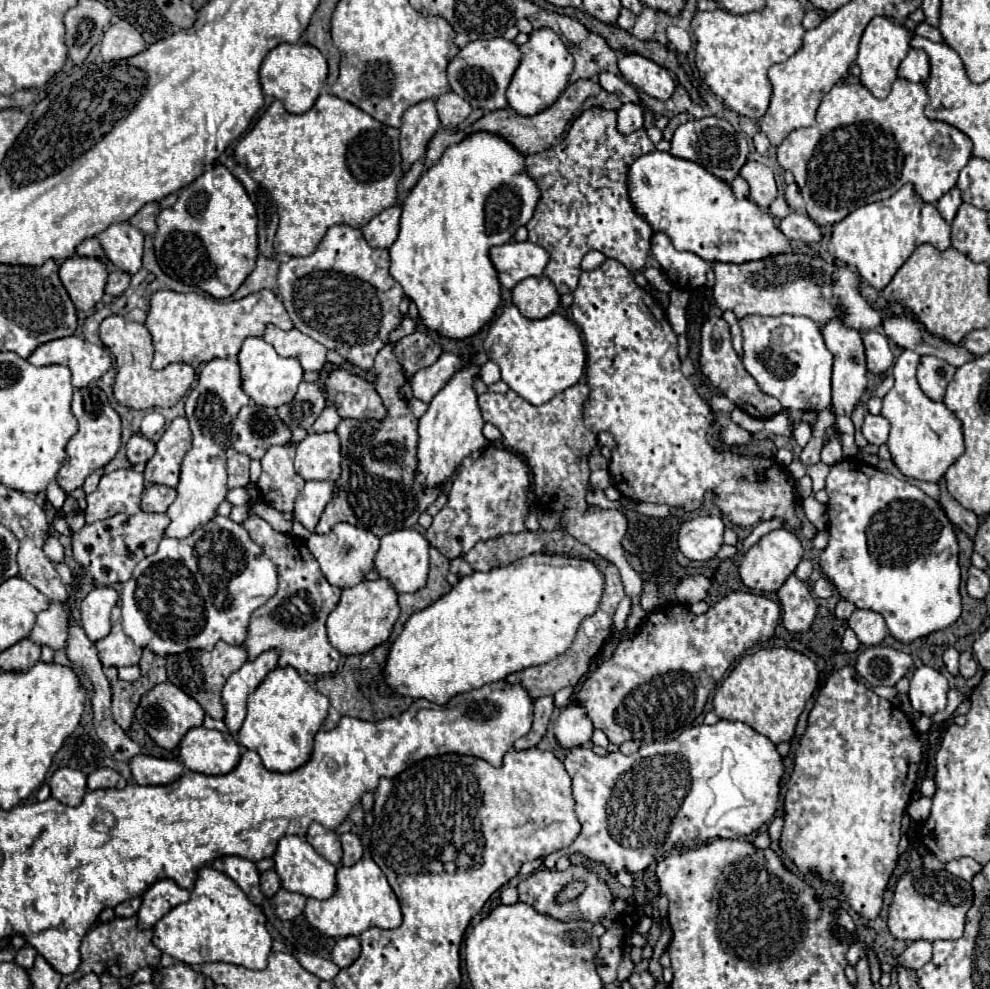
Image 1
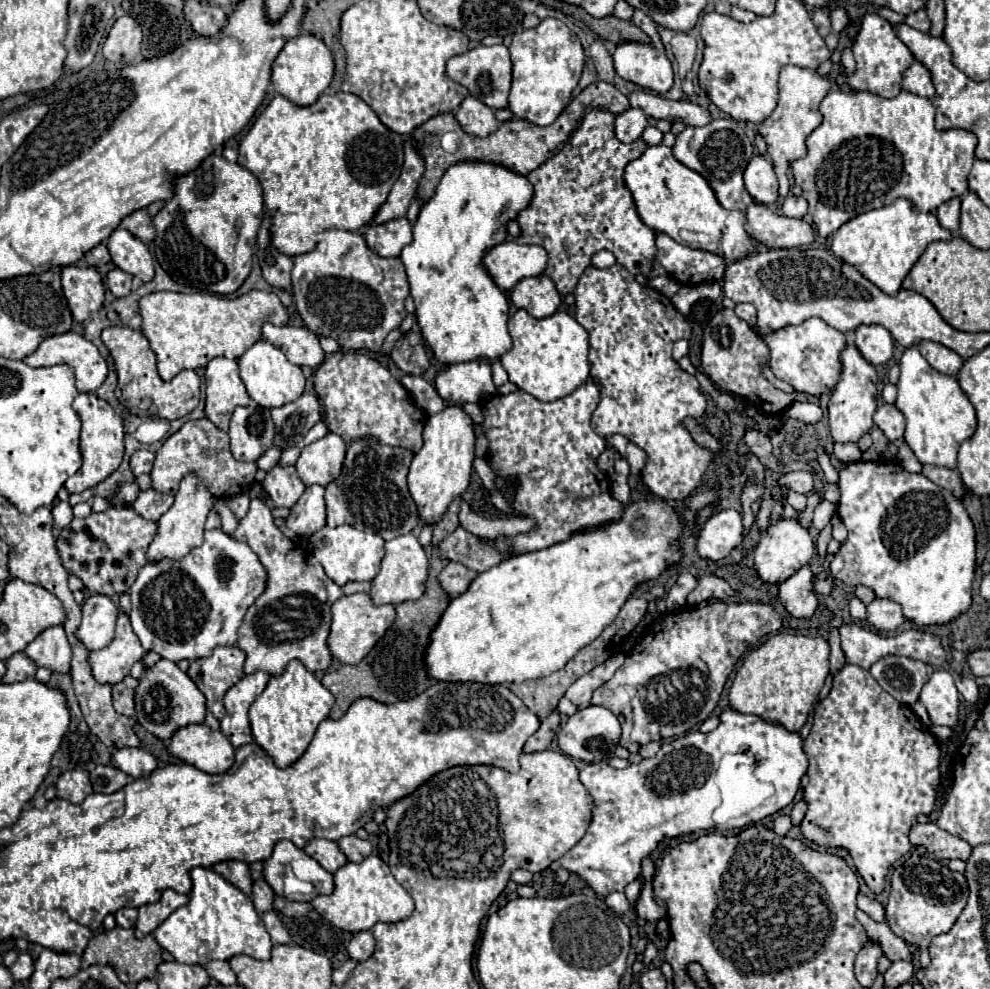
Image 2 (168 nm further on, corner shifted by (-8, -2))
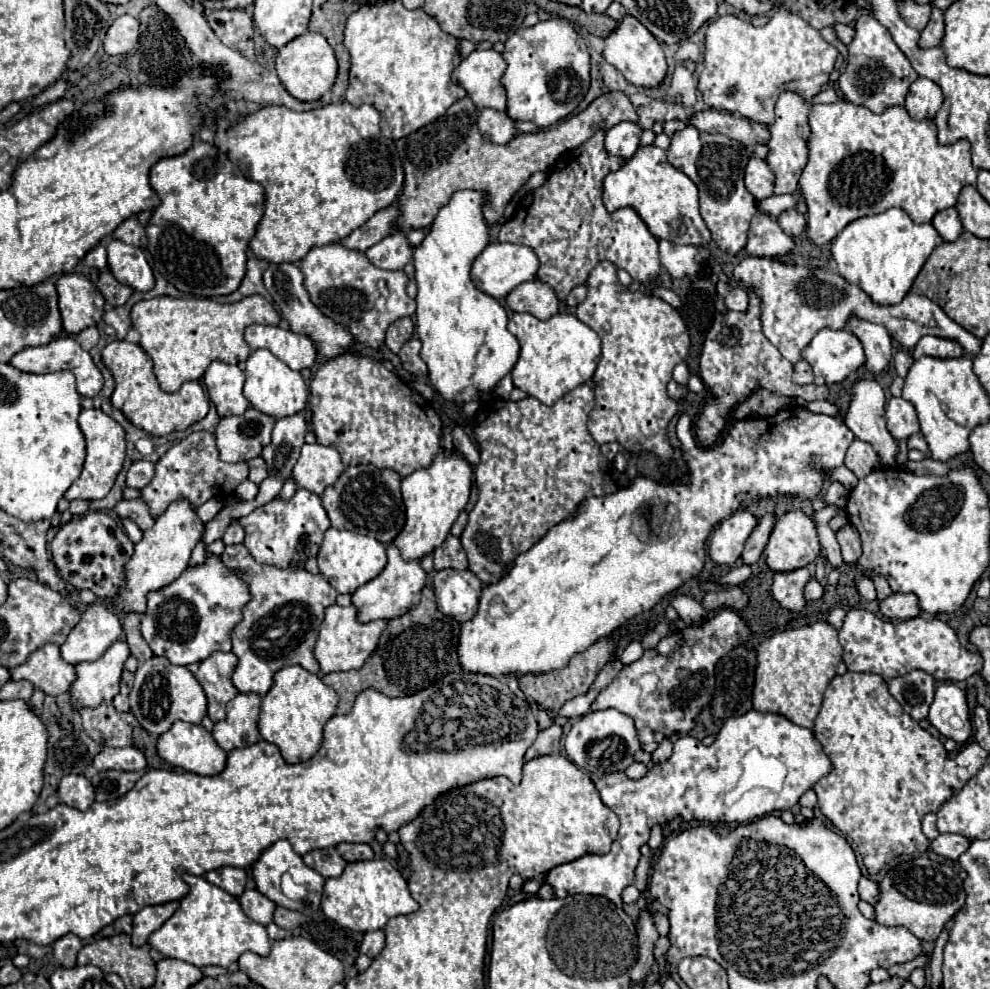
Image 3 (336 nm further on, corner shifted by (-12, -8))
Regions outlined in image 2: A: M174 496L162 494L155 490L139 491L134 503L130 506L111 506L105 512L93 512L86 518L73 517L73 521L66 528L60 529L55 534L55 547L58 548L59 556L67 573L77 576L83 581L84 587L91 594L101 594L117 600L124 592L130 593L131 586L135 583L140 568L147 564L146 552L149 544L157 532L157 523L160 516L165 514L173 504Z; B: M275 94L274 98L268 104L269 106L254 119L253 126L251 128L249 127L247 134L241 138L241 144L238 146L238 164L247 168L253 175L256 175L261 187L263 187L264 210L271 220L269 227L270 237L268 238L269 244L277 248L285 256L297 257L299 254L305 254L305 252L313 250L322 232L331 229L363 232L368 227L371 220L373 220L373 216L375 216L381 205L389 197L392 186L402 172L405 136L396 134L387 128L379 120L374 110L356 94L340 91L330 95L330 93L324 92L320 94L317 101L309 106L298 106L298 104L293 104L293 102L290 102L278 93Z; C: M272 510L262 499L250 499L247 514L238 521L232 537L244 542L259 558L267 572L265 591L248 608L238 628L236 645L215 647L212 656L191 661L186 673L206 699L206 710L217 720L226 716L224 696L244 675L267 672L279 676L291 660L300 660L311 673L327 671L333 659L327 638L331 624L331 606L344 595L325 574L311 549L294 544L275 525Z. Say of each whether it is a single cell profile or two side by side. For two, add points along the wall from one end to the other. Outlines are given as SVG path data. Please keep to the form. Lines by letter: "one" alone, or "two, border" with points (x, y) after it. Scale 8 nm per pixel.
A: two, border (127, 507), (130, 507), (144, 519), (155, 521)
B: one
C: two, border (235, 646), (241, 650), (245, 657), (242, 663), (244, 674)

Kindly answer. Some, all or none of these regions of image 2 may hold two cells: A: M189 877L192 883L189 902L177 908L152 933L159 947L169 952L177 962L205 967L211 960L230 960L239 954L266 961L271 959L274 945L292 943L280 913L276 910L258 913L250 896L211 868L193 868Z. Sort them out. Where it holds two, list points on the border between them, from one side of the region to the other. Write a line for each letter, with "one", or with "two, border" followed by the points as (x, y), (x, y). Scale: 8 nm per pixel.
A: two, border (261, 914), (259, 917), (273, 945)

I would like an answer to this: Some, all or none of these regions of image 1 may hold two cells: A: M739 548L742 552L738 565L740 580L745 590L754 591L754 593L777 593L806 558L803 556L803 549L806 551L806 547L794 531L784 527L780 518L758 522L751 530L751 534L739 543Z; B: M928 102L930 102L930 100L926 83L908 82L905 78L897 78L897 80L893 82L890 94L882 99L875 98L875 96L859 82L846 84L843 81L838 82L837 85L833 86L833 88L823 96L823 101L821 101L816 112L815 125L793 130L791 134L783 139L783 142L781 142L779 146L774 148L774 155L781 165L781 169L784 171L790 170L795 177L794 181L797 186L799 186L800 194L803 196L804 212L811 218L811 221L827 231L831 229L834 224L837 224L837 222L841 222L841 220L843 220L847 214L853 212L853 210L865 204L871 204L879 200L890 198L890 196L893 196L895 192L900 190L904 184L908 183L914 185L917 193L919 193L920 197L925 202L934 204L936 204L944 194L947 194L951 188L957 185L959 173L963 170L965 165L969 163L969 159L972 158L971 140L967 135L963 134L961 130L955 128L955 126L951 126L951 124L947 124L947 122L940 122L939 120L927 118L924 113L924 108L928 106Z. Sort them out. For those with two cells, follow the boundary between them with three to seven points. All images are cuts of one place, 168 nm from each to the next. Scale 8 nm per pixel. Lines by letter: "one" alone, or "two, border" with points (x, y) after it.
A: two, border (783, 527), (778, 527), (765, 533), (742, 554)
B: one

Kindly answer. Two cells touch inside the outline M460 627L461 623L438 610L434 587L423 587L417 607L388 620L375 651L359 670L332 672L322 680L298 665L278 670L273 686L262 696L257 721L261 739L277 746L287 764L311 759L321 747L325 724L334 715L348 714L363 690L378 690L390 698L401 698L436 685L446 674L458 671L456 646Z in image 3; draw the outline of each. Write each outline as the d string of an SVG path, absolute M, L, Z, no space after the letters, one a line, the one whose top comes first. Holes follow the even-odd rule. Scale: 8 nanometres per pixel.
M428 585L423 587L421 601L417 607L406 612L403 616L388 620L387 628L382 632L379 643L375 651L367 658L365 664L359 670L346 670L342 672L332 672L322 678L322 682L335 690L339 697L339 703L336 709L336 715L342 716L348 714L357 699L357 695L363 690L373 689L385 694L390 698L401 698L411 694L419 693L438 681L446 677L453 671L458 671L458 657L456 657L456 646L458 644L461 623L456 622L454 618L445 616L438 610L434 587Z
M298 665L285 666L277 671L273 686L262 696L257 721L259 735L262 740L279 748L279 753L287 764L305 762L321 747L324 726L336 715L338 703L339 697L335 690L326 686L319 676Z

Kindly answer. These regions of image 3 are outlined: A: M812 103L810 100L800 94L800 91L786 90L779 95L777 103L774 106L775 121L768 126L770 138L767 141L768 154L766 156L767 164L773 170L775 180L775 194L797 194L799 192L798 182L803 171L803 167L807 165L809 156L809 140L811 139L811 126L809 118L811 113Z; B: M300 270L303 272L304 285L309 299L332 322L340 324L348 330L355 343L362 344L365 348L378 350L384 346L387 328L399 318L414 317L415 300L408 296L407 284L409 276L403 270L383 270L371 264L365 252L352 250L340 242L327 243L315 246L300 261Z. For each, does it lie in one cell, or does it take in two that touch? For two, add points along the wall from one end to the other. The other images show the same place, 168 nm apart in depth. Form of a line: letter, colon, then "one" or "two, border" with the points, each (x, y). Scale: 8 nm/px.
A: one
B: one

